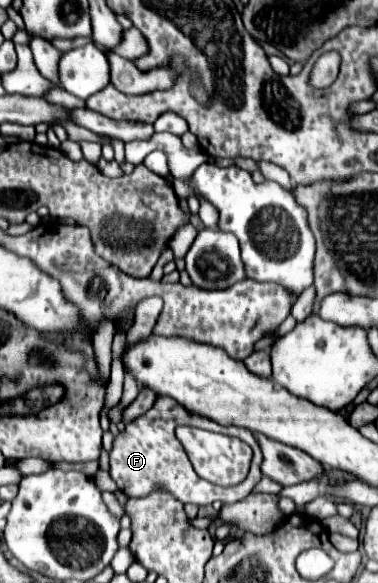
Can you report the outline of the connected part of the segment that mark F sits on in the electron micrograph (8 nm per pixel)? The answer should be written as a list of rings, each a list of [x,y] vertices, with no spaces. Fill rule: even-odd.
[[[158,395],[154,405],[144,415],[140,415],[134,423],[126,425],[126,431],[114,439],[114,447],[110,453],[110,475],[116,481],[118,489],[122,493],[126,493],[128,497],[146,497],[148,493],[162,489],[162,491],[170,493],[172,497],[176,497],[180,503],[212,505],[214,501],[236,503],[236,501],[244,499],[262,477],[260,463],[262,463],[262,453],[260,453],[260,447],[258,447],[252,431],[240,429],[236,425],[216,425],[216,421],[208,421],[208,419],[200,417],[198,413],[188,413],[188,409],[184,409],[184,405],[180,405],[178,401],[172,401],[172,397],[160,397]],[[180,425],[198,427],[198,429],[206,429],[206,431],[224,433],[230,437],[244,439],[244,443],[248,443],[254,451],[248,477],[240,485],[234,485],[234,487],[218,487],[214,483],[200,479],[196,475],[184,447],[180,445],[180,441],[174,433],[176,427],[180,427]]]

